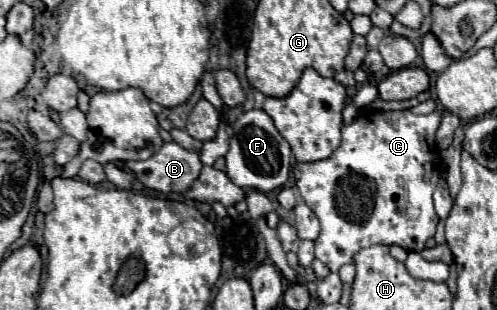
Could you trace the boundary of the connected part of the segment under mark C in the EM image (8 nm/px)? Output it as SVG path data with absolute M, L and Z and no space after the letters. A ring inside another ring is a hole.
M411 110L369 112L355 118L353 124L343 125L343 142L331 158L293 168L303 202L321 222L321 234L315 240L315 258L331 272L339 272L343 264L353 262L353 256L361 248L373 244L397 244L407 252L421 252L425 248L440 220L433 208L433 190L441 178L437 166L441 164L441 156L435 146L439 124L439 110L425 116ZM355 178L369 182L369 194L357 196ZM407 212L421 214L413 218Z

